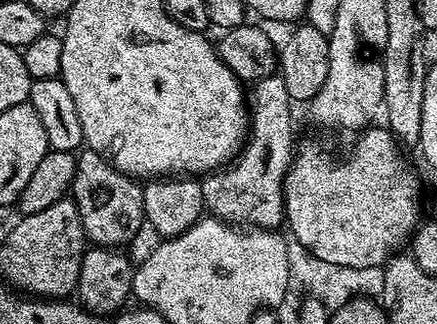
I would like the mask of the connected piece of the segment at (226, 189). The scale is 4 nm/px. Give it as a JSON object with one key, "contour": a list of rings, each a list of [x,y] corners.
{"contour":[[[278,73],[268,79],[258,80],[249,91],[249,134],[239,152],[229,165],[218,171],[202,176],[203,205],[214,218],[232,225],[250,225],[252,228],[279,229],[284,226],[283,178],[291,167],[291,160],[297,150],[295,143],[295,123],[291,120],[293,104],[285,89],[285,81]]]}

